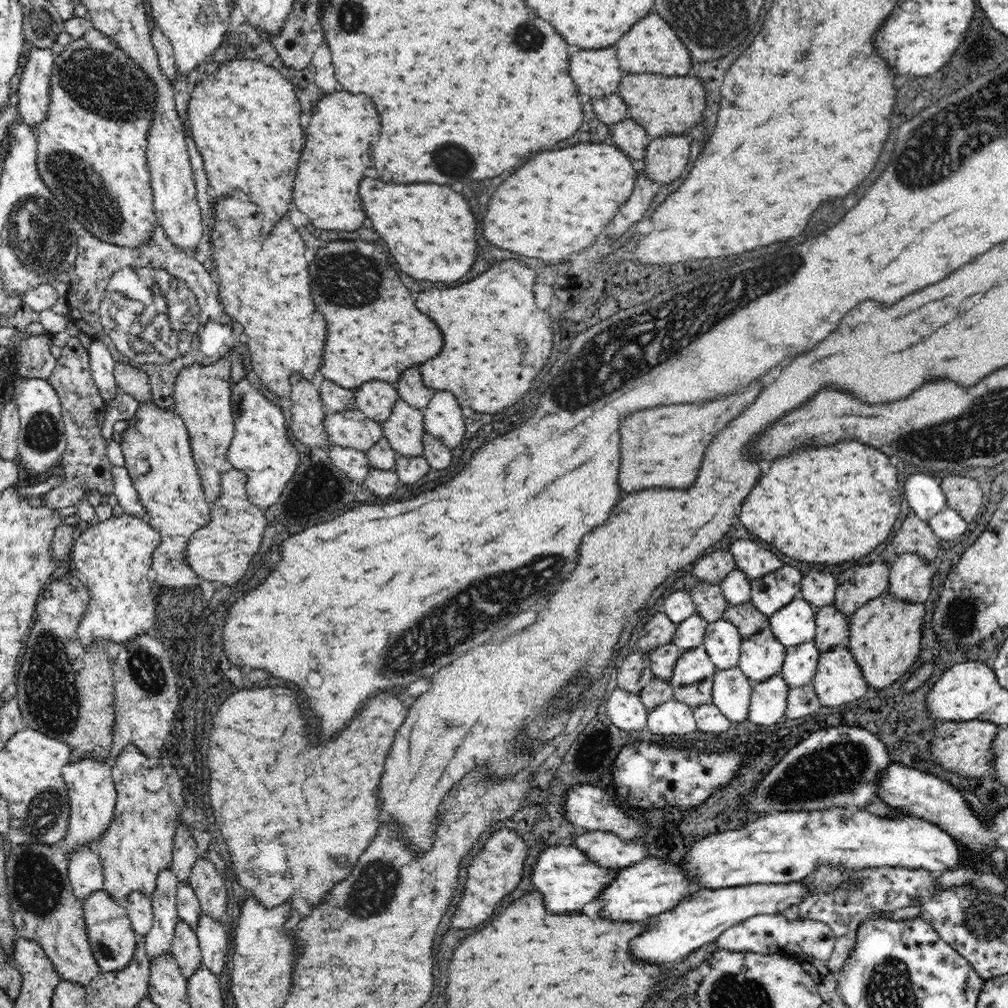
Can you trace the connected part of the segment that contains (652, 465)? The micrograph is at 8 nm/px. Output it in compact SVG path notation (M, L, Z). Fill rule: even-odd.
M754 382L748 386L744 394L734 394L724 400L708 402L708 404L672 404L672 406L660 406L652 410L634 412L626 420L622 420L620 434L622 434L622 468L618 482L620 486L628 490L644 490L644 488L690 488L692 480L696 480L696 472L700 470L700 460L704 458L704 448L712 442L712 438L728 424L732 418L736 418L740 412L744 412L746 406L756 400L760 394L762 384Z

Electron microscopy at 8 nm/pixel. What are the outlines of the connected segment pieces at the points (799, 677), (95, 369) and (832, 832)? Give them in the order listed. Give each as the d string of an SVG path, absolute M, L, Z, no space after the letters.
M814 641L788 648L780 672L786 677L787 685L800 688L812 683L819 656Z
M93 337L93 342L87 351L94 383L98 391L100 391L100 397L104 400L105 405L108 406L108 403L115 400L119 392L114 377L116 362L112 359L108 347L99 338Z
M784 809L758 816L744 834L740 834L740 831L716 833L694 843L684 860L684 868L692 876L700 878L700 884L704 889L719 889L759 882L769 884L800 882L822 866L838 869L838 871L856 872L866 867L883 868L886 865L900 865L908 869L927 869L935 874L936 878L942 877L944 872L956 871L967 865L972 865L972 869L976 869L980 874L993 873L996 864L991 860L991 855L988 848L984 848L984 852L978 852L978 854L977 852L969 854L967 846L956 841L956 838L940 827L928 824L928 820L917 816L889 820L862 809L801 809L794 812L791 809Z

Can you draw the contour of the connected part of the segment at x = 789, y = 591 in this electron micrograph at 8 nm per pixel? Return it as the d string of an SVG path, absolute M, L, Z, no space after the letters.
M784 564L762 578L751 580L751 601L760 612L772 616L800 595L802 579L799 569Z

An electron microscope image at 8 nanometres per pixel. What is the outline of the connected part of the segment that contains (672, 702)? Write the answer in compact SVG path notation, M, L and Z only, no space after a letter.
M672 698L649 710L646 729L664 738L684 736L696 732L697 722L690 705Z

